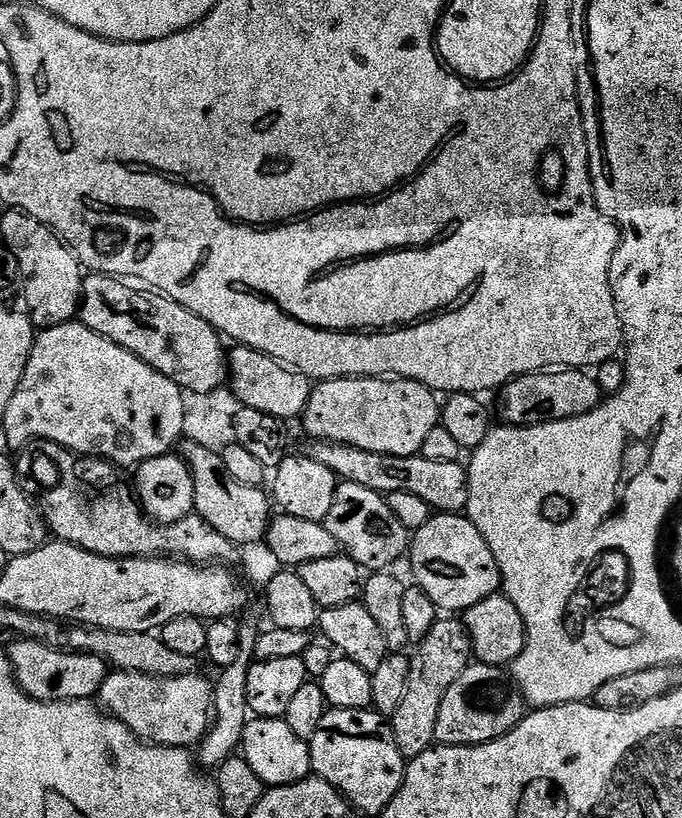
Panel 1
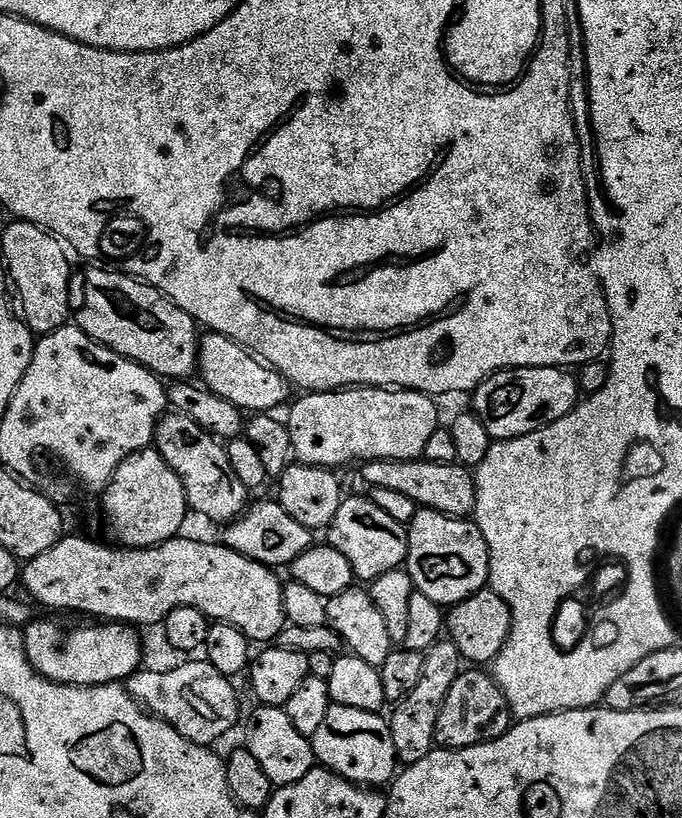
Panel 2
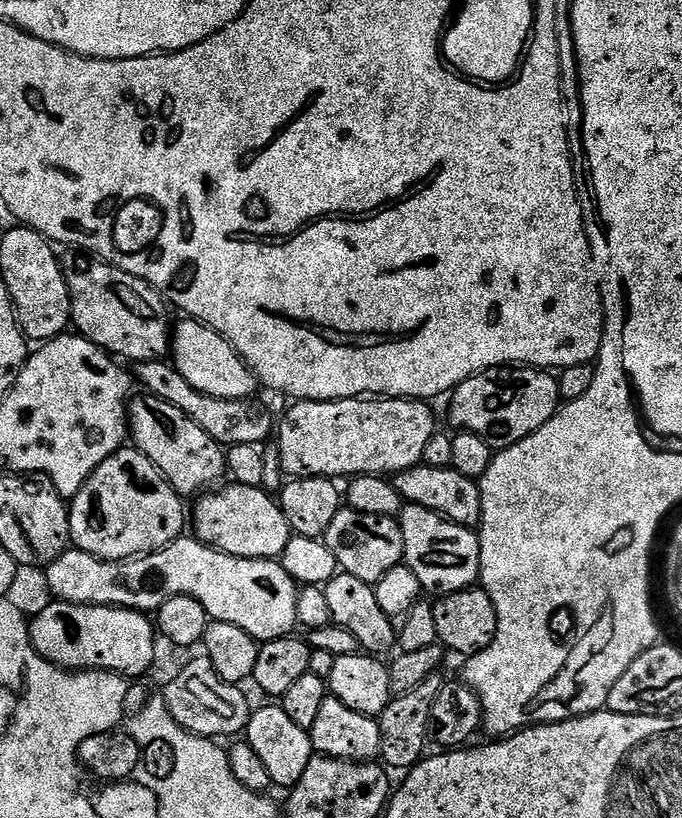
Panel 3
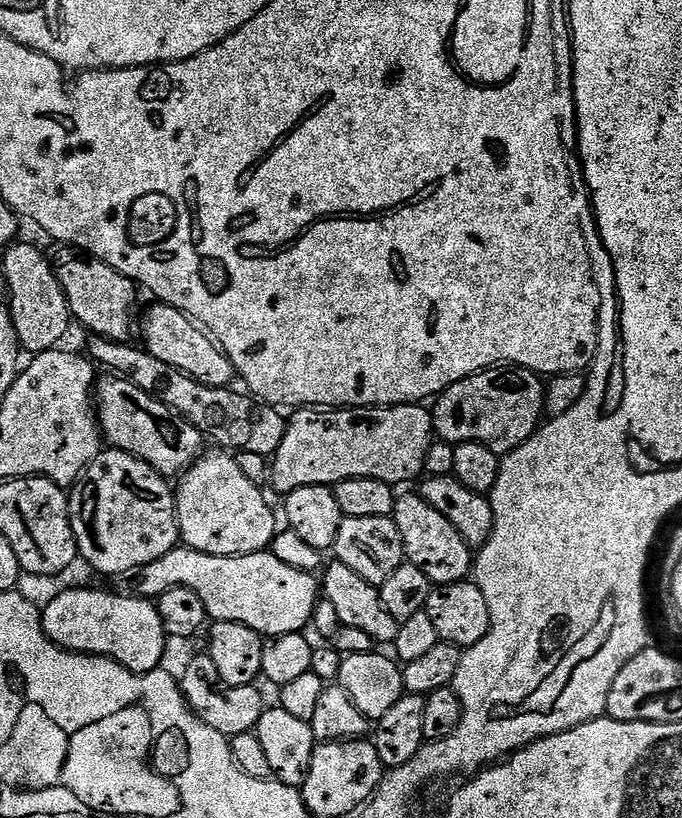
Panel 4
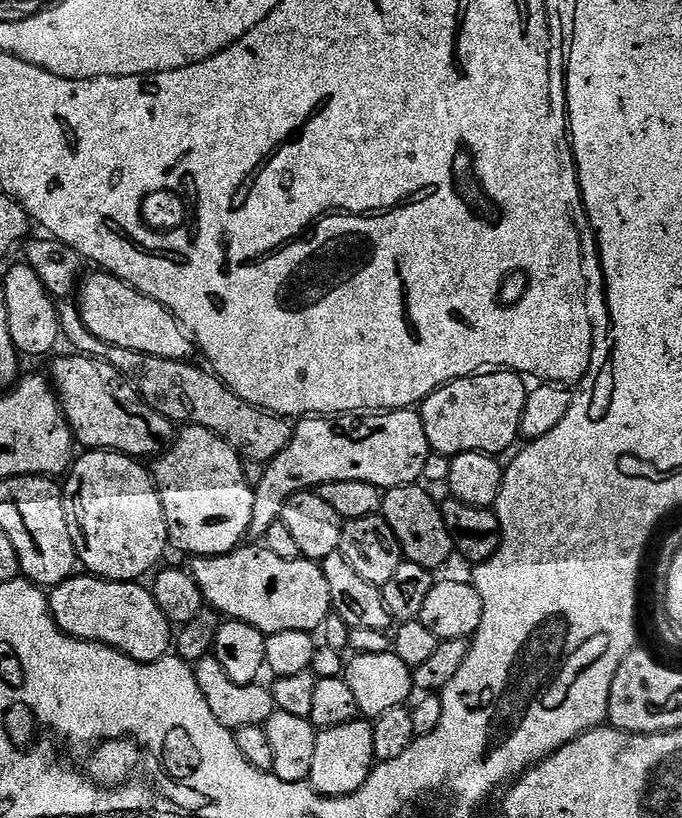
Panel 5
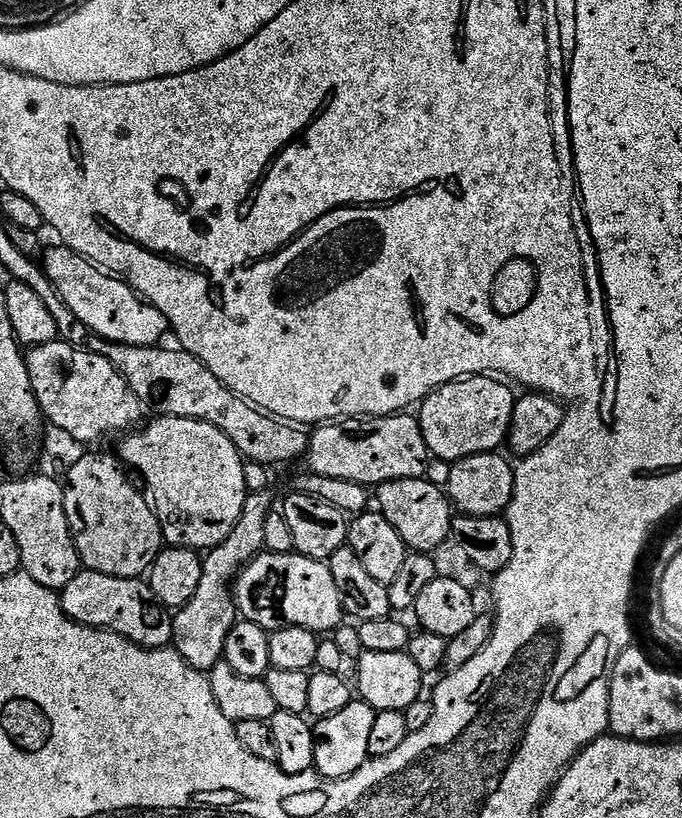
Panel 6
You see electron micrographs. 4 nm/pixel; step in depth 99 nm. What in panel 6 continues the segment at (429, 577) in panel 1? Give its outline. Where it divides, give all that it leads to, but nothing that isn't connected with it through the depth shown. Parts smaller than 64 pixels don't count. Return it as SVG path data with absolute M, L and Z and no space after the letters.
M428 478L418 480L391 480L390 482L379 485L375 489L374 500L375 503L376 500L380 503L377 504L378 511L386 518L386 522L390 522L390 526L394 526L394 530L398 530L398 534L402 534L402 542L406 542L406 546L412 552L432 554L435 553L435 548L440 548L444 543L446 545L449 543L452 535L454 505L440 484L431 484Z

